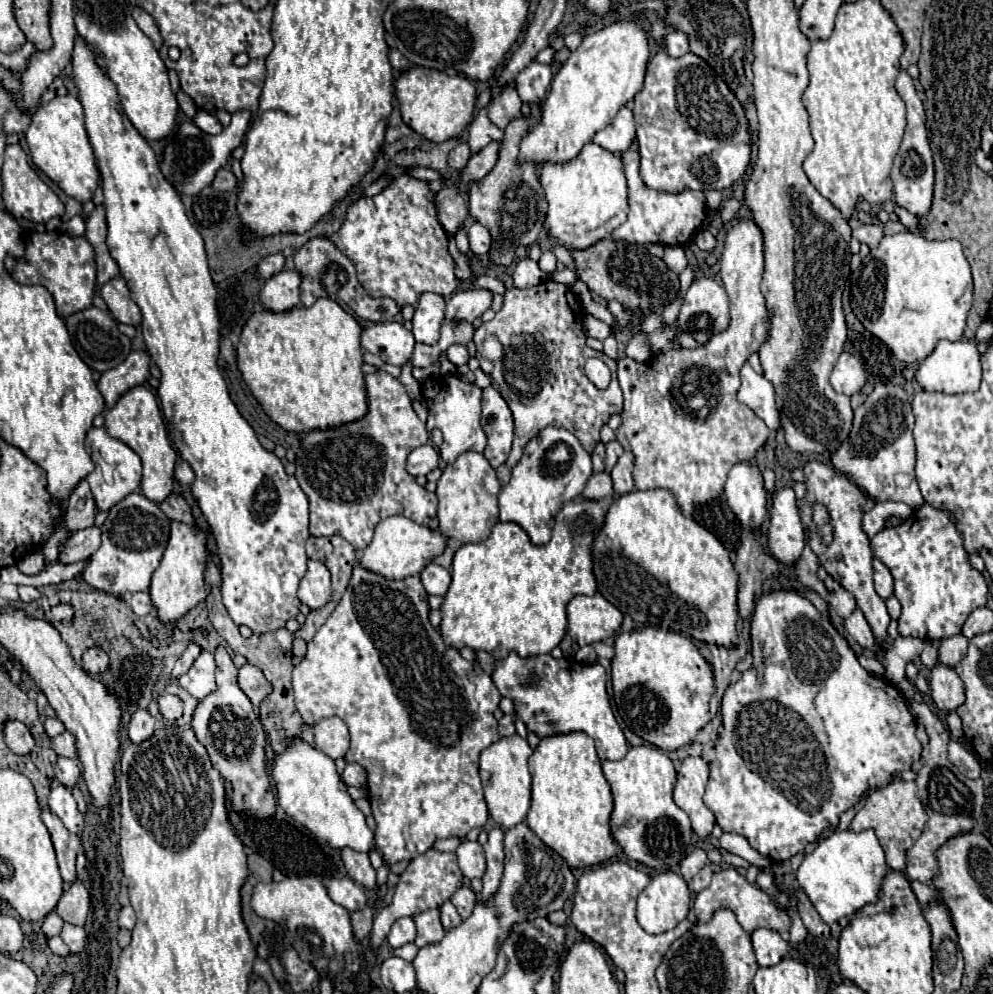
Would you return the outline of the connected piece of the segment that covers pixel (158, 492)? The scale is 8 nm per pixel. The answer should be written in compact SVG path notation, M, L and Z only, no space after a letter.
M143 385L131 387L127 393L123 393L119 397L115 407L105 409L105 431L111 437L127 443L141 457L141 461L143 461L141 493L147 499L161 503L167 495L173 493L173 467L175 467L177 453L169 441L167 425L159 411L157 399L147 387L143 387Z

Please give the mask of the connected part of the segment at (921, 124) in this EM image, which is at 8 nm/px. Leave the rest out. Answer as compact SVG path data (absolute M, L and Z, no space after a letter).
M901 71L897 77L897 93L907 105L907 127L905 127L905 137L901 141L901 147L897 151L891 179L893 179L893 193L895 193L895 203L899 207L905 207L909 213L917 217L925 217L931 209L931 199L933 199L933 157L929 149L929 139L927 139L927 127L925 127L925 109L921 99L915 93L913 79Z

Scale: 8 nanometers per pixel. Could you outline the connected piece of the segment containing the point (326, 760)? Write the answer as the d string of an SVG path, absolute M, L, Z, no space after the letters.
M291 739L287 741L283 753L273 755L271 777L277 787L277 803L289 817L303 823L313 835L325 839L335 849L351 847L357 851L371 851L375 847L373 831L367 827L365 815L357 809L341 783L335 761L323 751L315 749L303 739Z

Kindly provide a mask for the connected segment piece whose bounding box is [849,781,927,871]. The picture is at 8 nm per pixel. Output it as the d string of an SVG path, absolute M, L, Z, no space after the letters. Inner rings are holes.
M893 781L891 785L873 791L865 805L855 813L849 829L851 831L865 831L873 829L883 851L885 851L885 863L891 869L905 871L905 851L913 847L913 843L919 839L923 825L927 821L927 815L923 811L923 805L917 797L917 787L913 781Z

